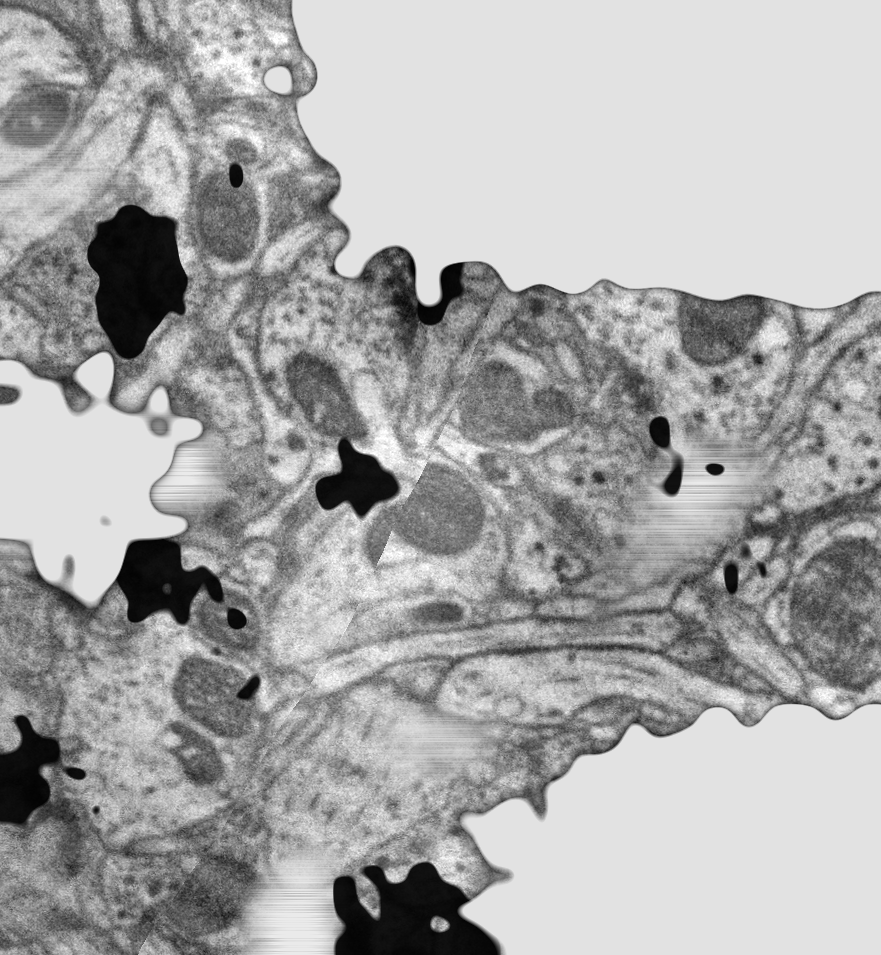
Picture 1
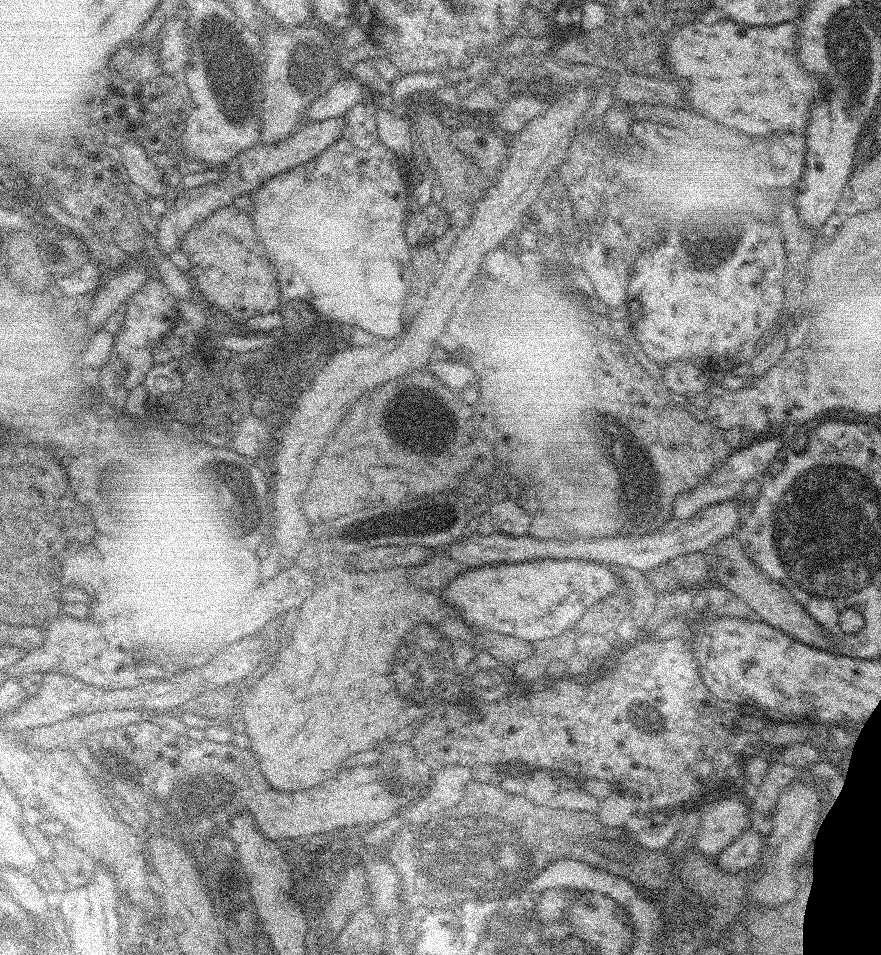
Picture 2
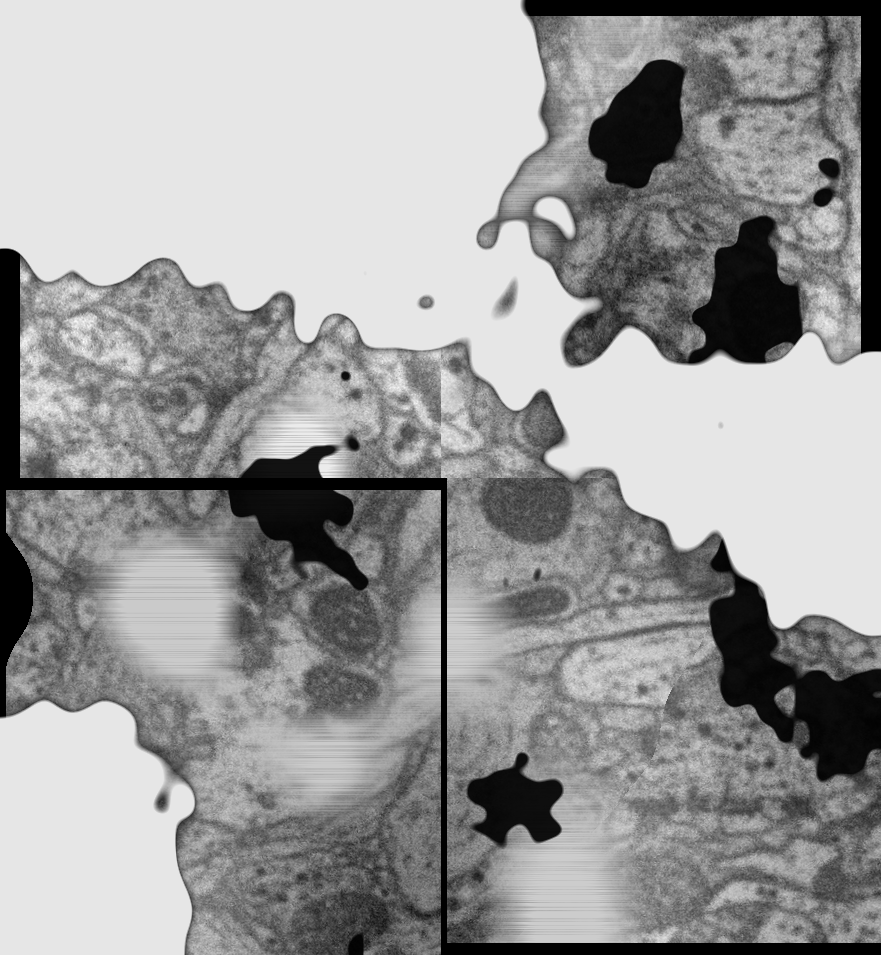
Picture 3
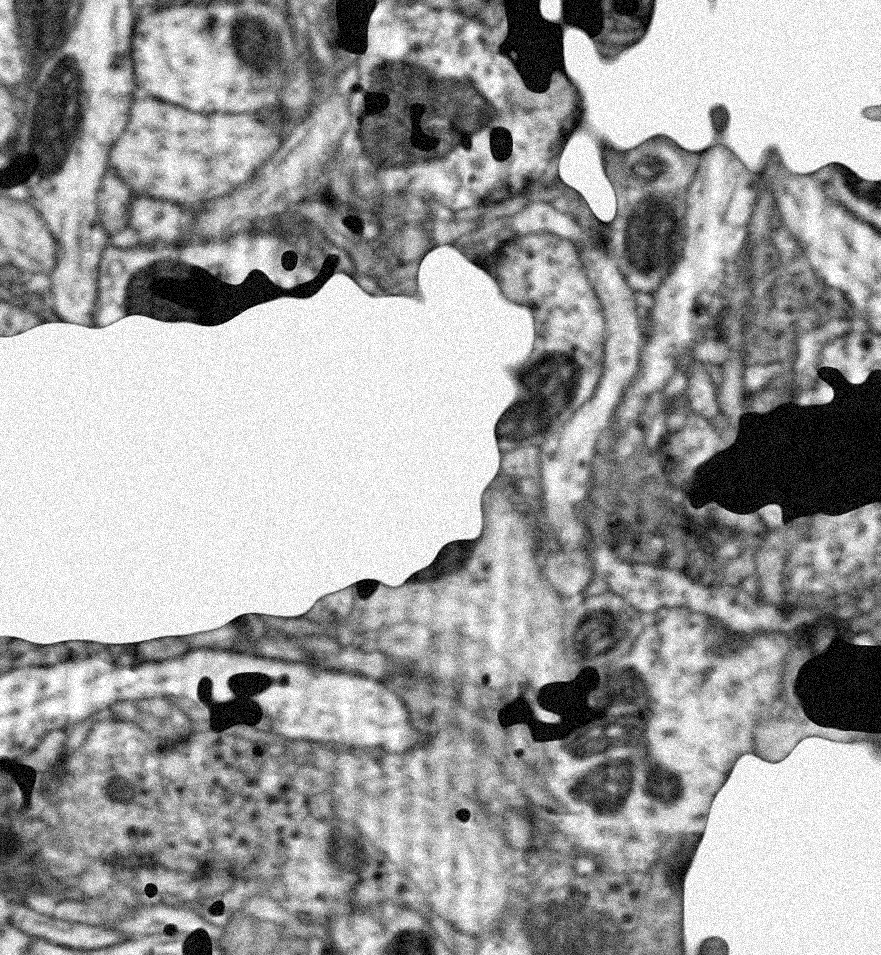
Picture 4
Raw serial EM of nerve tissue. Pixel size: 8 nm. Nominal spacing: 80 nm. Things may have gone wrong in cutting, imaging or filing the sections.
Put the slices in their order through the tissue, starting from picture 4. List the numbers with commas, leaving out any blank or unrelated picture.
4, 1, 3, 2

